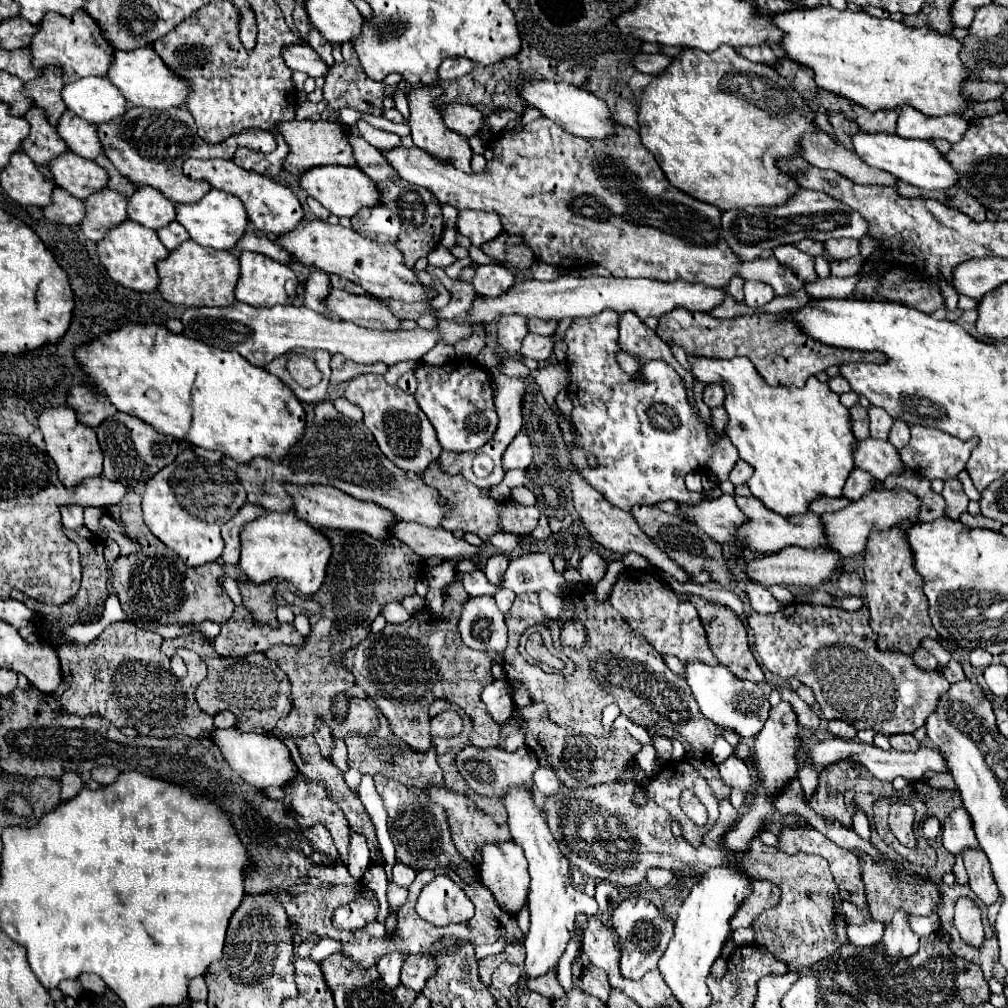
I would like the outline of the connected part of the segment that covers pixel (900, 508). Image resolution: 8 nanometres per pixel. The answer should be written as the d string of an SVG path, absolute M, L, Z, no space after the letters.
M880 486L876 490L870 490L864 494L860 500L852 502L848 508L838 510L838 512L826 512L822 514L822 520L826 520L826 530L830 532L830 540L834 540L834 550L840 552L842 556L854 556L862 554L866 548L868 534L876 528L892 528L896 524L904 522L918 522L918 512L920 512L920 498L906 488L886 488Z

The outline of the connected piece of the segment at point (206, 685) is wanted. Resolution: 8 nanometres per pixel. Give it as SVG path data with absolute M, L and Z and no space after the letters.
M188 634L178 636L174 640L162 642L162 652L166 656L174 656L174 650L188 648L198 652L198 656L208 666L206 680L196 688L196 702L198 706L214 716L222 710L230 710L236 714L236 726L244 732L272 732L276 728L276 722L290 714L292 700L290 700L290 680L282 672L282 668L270 660L266 654L246 654L242 658L224 658L218 656L210 644L210 640Z

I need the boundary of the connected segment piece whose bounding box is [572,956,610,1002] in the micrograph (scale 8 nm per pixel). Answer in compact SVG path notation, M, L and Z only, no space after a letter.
M578 956L572 962L572 978L574 978L574 986L578 986L582 992L592 994L592 996L600 998L602 1002L608 1000L610 984L606 980L606 974L602 970L594 968L592 964L588 968L582 968L582 956Z

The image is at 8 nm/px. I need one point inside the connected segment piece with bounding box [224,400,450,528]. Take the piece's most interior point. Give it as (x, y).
(337, 451)

